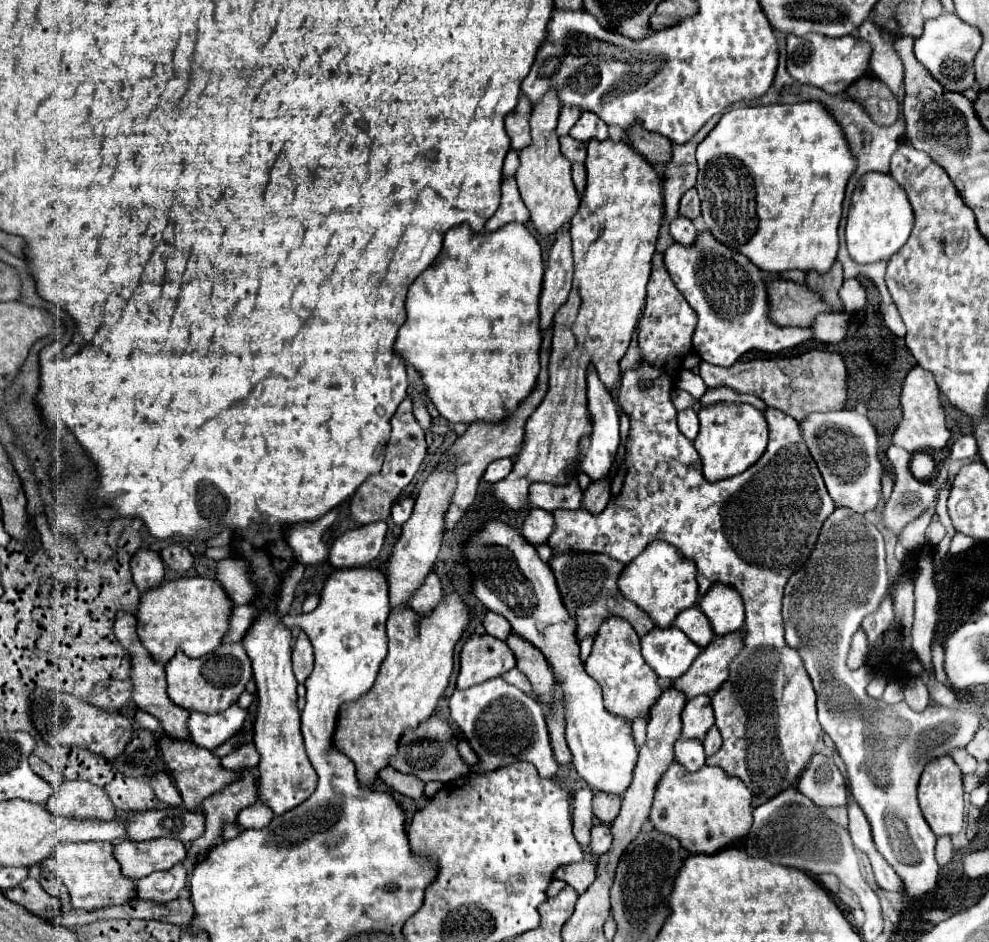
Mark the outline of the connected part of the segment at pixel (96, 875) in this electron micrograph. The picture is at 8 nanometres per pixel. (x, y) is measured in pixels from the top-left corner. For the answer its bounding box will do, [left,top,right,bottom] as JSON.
[40,842,136,912]

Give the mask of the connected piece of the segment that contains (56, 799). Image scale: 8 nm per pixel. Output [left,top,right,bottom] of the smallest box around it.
[48,782,116,820]

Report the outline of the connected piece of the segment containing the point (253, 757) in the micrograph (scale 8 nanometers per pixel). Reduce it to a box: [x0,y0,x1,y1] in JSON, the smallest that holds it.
[220,742,260,772]

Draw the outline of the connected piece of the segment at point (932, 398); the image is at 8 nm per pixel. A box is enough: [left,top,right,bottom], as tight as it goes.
[892,366,952,454]

